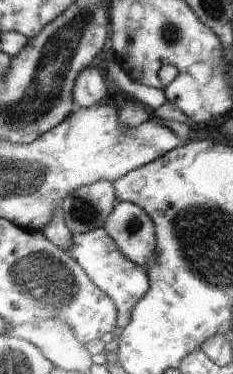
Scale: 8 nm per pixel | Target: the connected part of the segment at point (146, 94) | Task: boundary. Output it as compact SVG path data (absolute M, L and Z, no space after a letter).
M115 60L107 62L108 75L124 91L129 99L139 101L144 107L153 112L159 109L166 101L163 91L154 88L150 89L146 85L134 82Z

